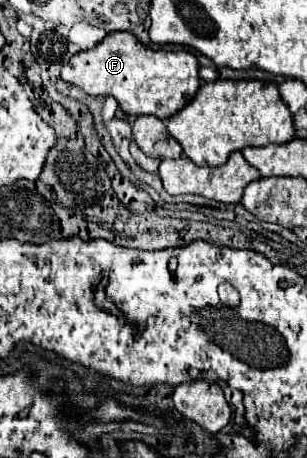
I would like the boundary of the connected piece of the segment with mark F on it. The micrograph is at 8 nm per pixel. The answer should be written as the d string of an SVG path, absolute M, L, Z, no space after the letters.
M128 31L110 33L96 47L76 53L62 69L62 79L82 87L88 95L116 97L126 115L154 115L162 121L186 107L200 89L198 59L190 51L150 49Z

